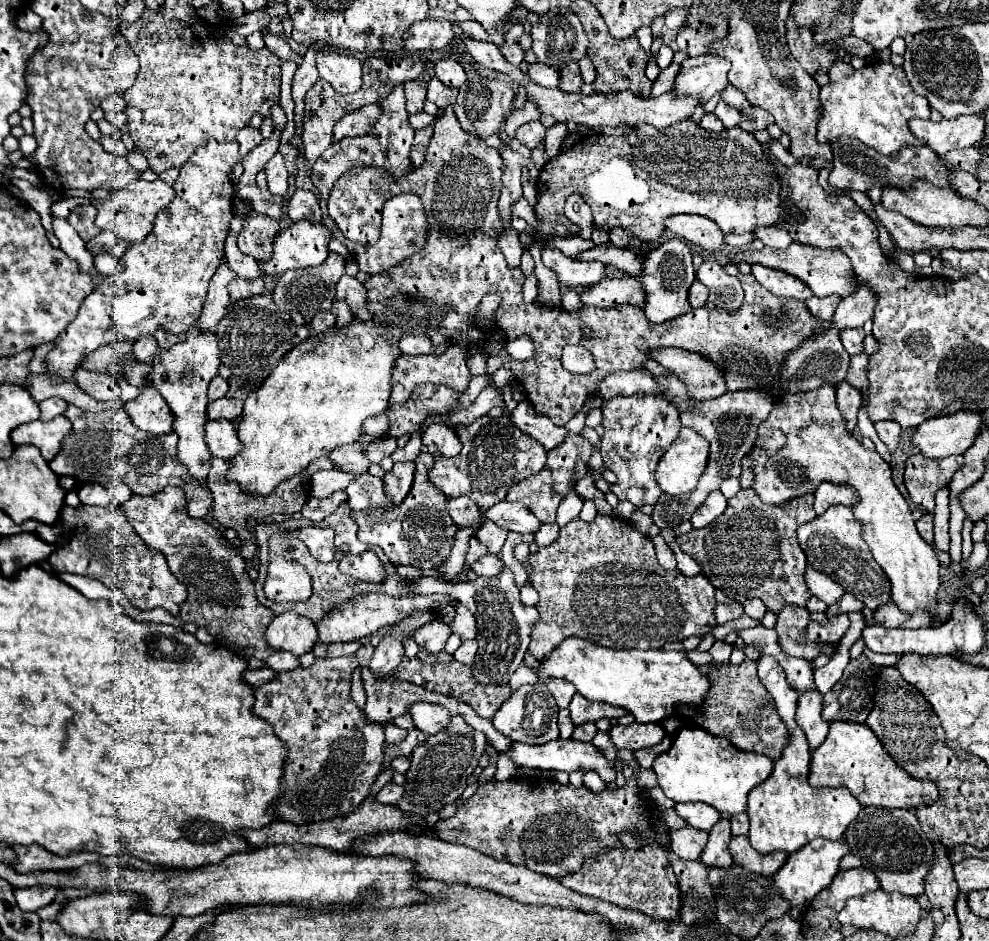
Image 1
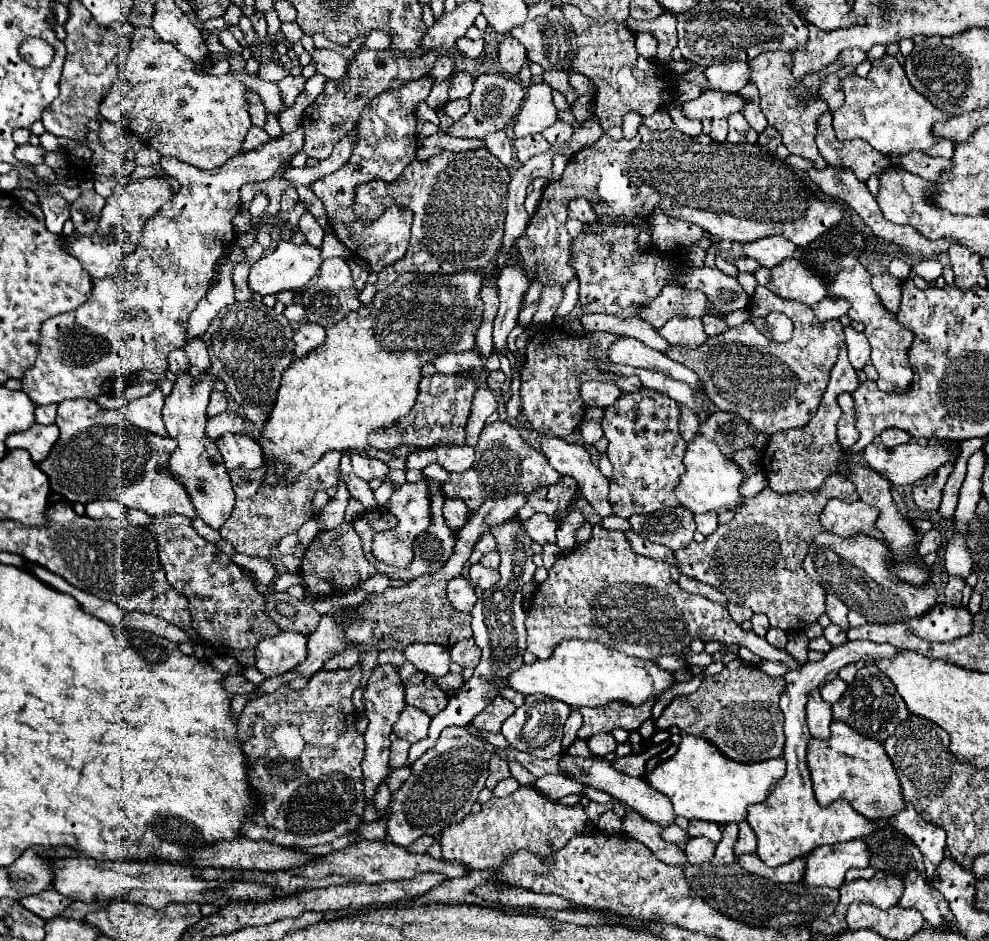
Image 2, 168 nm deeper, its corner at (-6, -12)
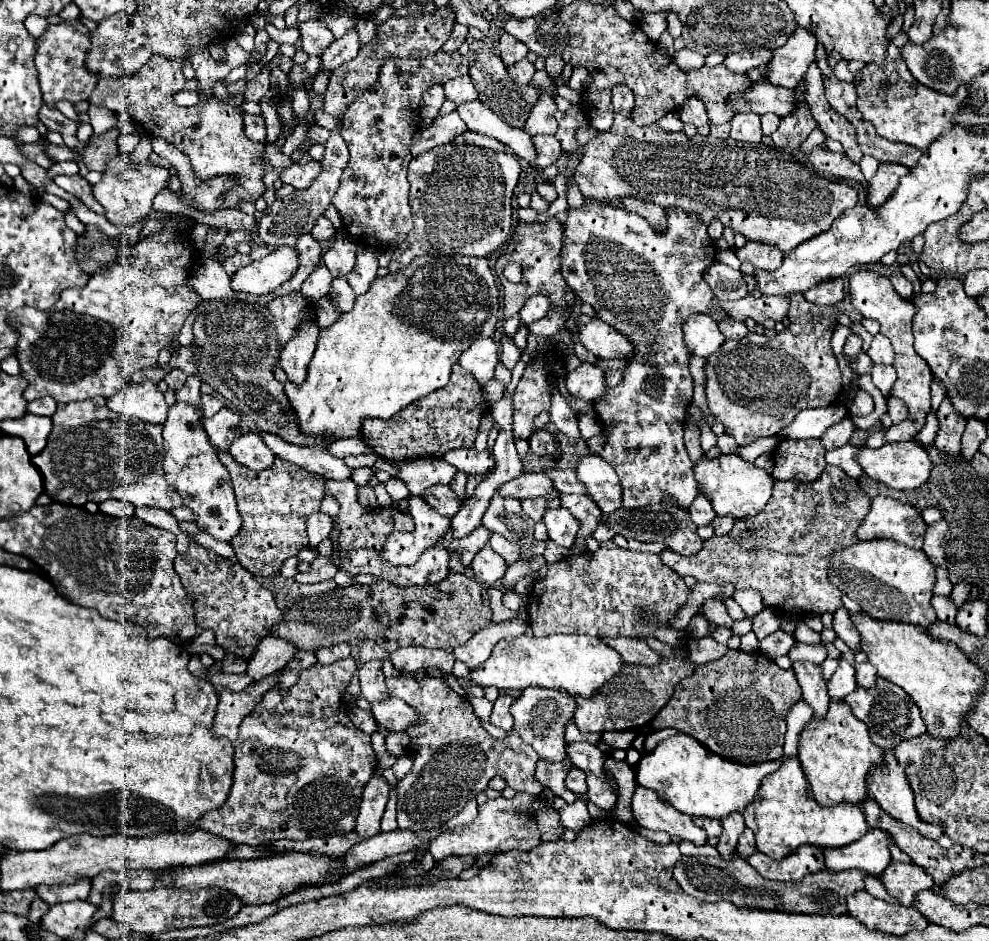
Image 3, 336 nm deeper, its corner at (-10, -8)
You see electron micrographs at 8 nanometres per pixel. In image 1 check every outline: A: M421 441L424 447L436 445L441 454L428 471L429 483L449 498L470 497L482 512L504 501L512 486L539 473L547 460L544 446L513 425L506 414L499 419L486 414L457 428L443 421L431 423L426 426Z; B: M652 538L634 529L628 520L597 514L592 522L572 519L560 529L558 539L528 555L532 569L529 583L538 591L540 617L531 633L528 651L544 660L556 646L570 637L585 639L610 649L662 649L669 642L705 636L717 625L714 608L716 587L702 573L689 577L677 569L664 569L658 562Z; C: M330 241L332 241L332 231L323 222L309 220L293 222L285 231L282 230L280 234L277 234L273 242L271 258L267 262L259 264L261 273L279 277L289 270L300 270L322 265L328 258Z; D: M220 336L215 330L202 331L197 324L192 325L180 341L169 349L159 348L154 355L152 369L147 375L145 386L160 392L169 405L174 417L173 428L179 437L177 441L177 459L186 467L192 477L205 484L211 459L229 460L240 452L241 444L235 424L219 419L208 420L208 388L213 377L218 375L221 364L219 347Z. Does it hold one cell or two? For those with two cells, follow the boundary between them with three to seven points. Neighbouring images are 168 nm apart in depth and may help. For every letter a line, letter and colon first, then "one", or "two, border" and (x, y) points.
A: two, border (456, 428), (455, 432), (461, 448), (453, 456), (441, 456)
B: one
C: one
D: two, border (207, 419), (204, 424), (204, 441), (209, 454), (213, 457)

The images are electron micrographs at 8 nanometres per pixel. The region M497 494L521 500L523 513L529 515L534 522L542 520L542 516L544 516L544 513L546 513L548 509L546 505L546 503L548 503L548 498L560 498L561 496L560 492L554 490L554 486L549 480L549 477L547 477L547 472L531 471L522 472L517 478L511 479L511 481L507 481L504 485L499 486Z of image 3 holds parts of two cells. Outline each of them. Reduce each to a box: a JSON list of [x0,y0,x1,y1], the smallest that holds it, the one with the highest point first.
[[497,471,554,500],[521,490,560,522]]

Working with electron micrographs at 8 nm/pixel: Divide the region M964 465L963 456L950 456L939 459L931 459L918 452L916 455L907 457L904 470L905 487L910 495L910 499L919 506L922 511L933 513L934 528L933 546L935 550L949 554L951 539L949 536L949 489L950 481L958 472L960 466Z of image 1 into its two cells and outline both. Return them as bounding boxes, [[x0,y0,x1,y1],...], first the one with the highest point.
[[903,452,964,513],[933,489,951,554]]

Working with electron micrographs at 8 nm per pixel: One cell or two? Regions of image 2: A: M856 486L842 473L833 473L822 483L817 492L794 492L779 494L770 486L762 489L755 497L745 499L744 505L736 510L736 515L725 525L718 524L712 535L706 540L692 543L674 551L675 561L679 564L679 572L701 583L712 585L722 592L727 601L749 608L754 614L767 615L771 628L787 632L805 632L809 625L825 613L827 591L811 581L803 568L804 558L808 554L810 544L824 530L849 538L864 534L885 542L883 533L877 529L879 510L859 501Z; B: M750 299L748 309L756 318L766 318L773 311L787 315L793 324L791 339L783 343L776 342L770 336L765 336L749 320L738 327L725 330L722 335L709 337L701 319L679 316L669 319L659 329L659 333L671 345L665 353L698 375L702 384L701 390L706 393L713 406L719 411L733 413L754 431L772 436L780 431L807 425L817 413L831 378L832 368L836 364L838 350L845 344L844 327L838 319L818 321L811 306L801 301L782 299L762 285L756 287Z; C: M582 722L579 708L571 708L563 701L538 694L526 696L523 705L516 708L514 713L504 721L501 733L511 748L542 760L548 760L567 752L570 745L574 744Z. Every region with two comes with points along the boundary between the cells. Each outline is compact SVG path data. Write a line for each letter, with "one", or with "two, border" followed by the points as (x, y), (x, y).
A: two, border (858, 501), (846, 502), (838, 498), (830, 498), (818, 517), (824, 529)
B: two, border (709, 337), (696, 348), (680, 345), (671, 346)
C: two, border (571, 708), (562, 727), (560, 745), (564, 752)

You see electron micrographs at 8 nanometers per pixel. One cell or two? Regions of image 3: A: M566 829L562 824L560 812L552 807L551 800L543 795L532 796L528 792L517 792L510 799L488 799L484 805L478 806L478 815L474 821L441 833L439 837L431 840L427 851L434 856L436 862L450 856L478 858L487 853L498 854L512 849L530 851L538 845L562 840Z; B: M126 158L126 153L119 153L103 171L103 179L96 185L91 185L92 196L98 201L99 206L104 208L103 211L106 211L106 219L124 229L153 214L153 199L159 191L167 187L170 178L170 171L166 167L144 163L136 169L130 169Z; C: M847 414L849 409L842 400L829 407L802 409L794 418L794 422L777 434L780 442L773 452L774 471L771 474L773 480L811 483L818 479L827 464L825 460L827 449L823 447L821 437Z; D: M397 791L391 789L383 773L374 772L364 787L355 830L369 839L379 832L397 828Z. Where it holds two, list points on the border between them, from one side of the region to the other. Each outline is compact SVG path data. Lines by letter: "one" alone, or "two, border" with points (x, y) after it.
A: one
B: one
C: two, border (820, 438), (782, 437), (780, 439)
D: two, border (391, 789), (388, 792), (388, 800), (379, 820), (379, 829), (381, 831)

